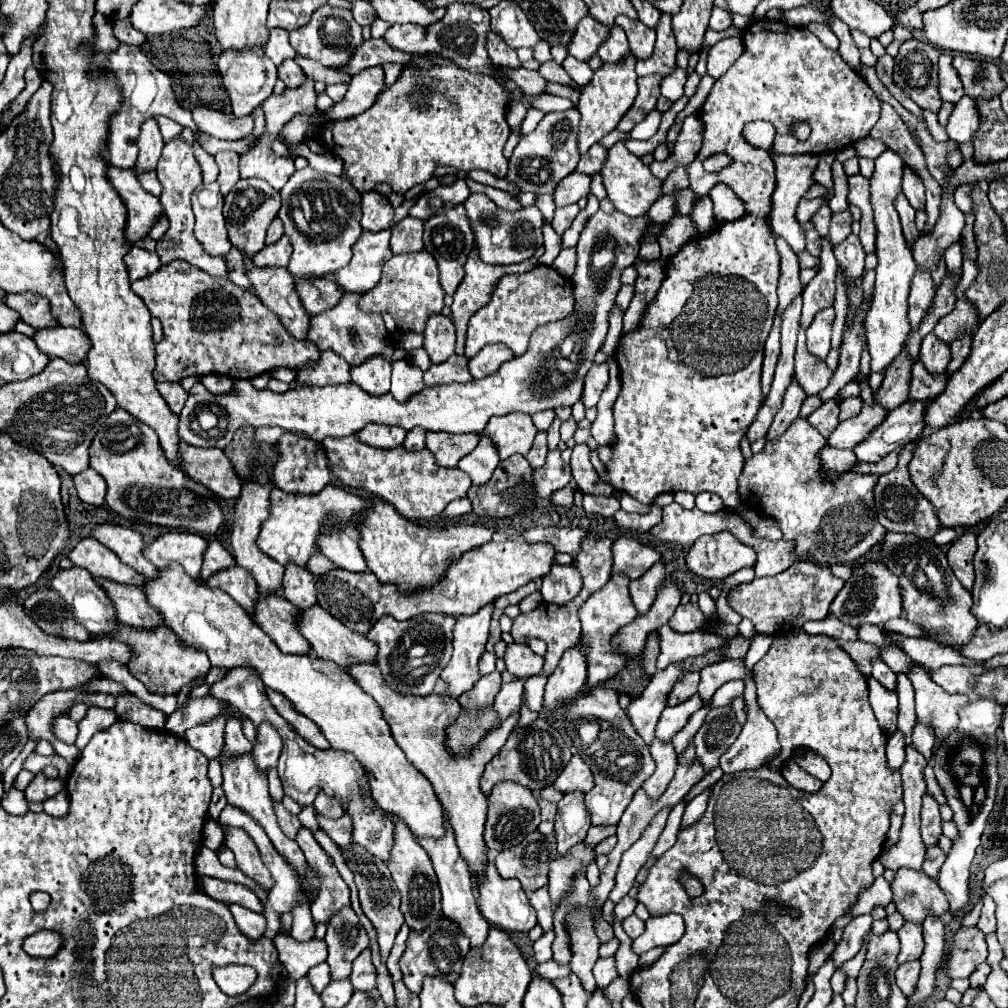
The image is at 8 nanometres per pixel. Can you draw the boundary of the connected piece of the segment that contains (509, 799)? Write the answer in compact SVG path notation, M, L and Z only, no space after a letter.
M500 782L492 788L488 796L488 820L484 830L484 840L490 850L506 850L510 846L520 844L530 832L534 832L540 824L540 806L534 794L516 782Z

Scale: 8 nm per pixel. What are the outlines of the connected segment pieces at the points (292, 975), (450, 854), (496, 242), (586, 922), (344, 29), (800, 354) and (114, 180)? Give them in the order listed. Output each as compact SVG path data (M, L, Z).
M278 932L274 936L274 946L278 948L280 962L288 970L290 980L300 980L312 966L326 960L326 942L310 940L310 942L296 942L292 936Z
M446 822L446 834L444 838L418 838L420 846L428 852L430 860L432 860L432 866L436 870L436 876L438 876L438 886L440 886L440 892L442 892L442 912L448 920L452 920L454 924L458 924L458 928L462 930L462 934L470 940L470 946L472 948L478 948L486 942L488 938L488 932L490 932L490 924L484 920L484 916L480 914L478 910L478 904L476 904L476 896L474 896L474 886L472 886L472 876L468 874L468 868L464 866L458 850L456 850L456 842L454 842L454 834L452 834L452 828L448 826Z
M470 194L464 202L468 220L474 232L474 242L482 262L486 264L516 264L534 256L536 248L542 246L542 224L544 218L536 206L526 206L516 212L508 212L496 206L484 194Z
M578 910L568 918L570 924L570 942L572 942L572 960L570 960L570 968L574 974L580 976L580 980L584 982L584 988L594 992L596 990L596 980L592 974L592 968L596 964L596 960L600 958L598 948L600 942L594 936L594 928L592 928L592 920L590 920L590 912Z
M322 6L312 14L312 20L308 26L302 26L300 30L290 32L290 44L300 56L318 60L324 66L338 68L348 62L352 56L352 50L362 42L362 28L360 24L352 18L352 12L346 8L334 8L334 6Z
M800 328L798 346L796 346L794 378L798 380L798 384L802 386L806 396L814 396L814 394L820 394L820 390L824 390L828 386L830 376L832 376L832 372L828 370L826 362L822 362L820 358L812 356L806 350L806 330Z
M108 166L106 176L128 210L128 220L126 220L126 230L124 230L126 242L134 244L146 238L148 230L152 228L152 222L156 222L156 216L162 214L160 200L148 194L138 184L134 170L122 170L116 166Z

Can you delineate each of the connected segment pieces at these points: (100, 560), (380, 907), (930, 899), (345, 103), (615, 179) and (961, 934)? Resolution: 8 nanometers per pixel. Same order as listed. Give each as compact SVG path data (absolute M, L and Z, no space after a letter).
M92 536L82 538L68 552L68 558L74 562L74 566L86 568L94 578L110 578L114 582L134 584L134 586L142 586L146 580L134 568L122 564L120 558L116 558L116 554L112 554L112 550L108 550L104 544L100 544Z
M352 844L352 850L342 850L342 852L344 852L344 858L346 858L350 870L354 872L354 882L360 892L362 910L378 934L380 956L382 956L382 962L386 964L390 948L394 944L394 936L398 934L398 930L404 924L404 916L400 912L400 892L396 890L396 884L392 882L388 866L384 862L380 862L380 858L372 858L372 854L368 854L362 846L356 846L356 844Z
M900 868L896 872L892 892L896 908L904 920L922 922L928 910L936 910L940 916L948 910L948 900L940 886L930 876L916 874L916 870Z
M378 66L368 68L350 80L350 88L348 88L344 100L332 104L332 108L328 108L324 112L324 116L328 120L340 120L340 118L356 116L356 114L360 114L372 106L372 102L376 100L378 92L382 88L384 88L382 70L378 70Z
M623 141L616 142L610 150L608 150L608 158L600 170L602 178L604 178L604 188L608 192L610 202L614 204L616 210L624 212L626 216L644 216L648 212L648 206L652 206L652 202L656 202L658 196L662 196L662 180L654 178L652 172L648 170L648 166L642 164L642 160L634 154L630 154L626 150Z
M978 926L960 928L954 936L952 958L948 960L948 976L950 978L968 978L978 964L986 962L988 950L984 934Z

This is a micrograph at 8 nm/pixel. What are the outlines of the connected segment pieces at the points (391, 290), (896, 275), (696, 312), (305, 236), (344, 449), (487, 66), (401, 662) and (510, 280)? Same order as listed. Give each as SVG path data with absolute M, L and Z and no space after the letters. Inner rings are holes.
M412 252L412 254L396 254L384 264L380 282L362 294L360 308L364 312L388 312L392 314L398 330L402 332L422 332L426 326L426 318L432 312L440 312L444 308L444 290L440 288L440 270L436 260L426 252Z
M890 148L884 150L876 158L876 168L870 178L870 202L874 210L874 224L876 224L875 251L878 256L878 266L875 273L875 288L870 310L866 314L866 338L868 338L868 352L872 356L872 372L884 372L892 360L902 352L904 338L908 336L910 322L908 322L908 294L910 282L916 272L916 264L912 262L912 250L904 242L900 218L894 208L894 200L900 194L904 162L902 158L892 152Z
M762 18L762 20L754 20L754 24L750 24L746 30L744 30L744 52L742 56L732 64L732 68L728 68L726 74L722 74L712 92L708 94L706 102L702 104L700 108L700 118L704 122L704 142L702 142L702 148L696 156L696 160L692 164L686 166L688 170L688 180L690 180L690 190L696 192L696 194L708 194L708 190L712 188L714 182L726 182L734 192L736 196L744 202L744 208L746 208L746 214L738 220L732 220L732 222L722 222L714 234L704 234L700 236L696 242L688 242L684 244L684 248L680 248L680 252L668 262L666 266L666 280L662 282L660 290L656 292L656 298L646 306L644 310L644 316L642 320L638 322L638 326L630 332L624 332L622 338L620 338L620 344L616 348L616 360L618 360L618 366L620 366L620 380L622 380L622 390L620 390L620 396L614 404L614 420L616 420L616 444L612 444L612 460L606 464L606 480L608 484L612 484L618 492L628 492L632 498L640 500L642 504L652 504L654 498L658 494L664 494L664 492L678 492L678 490L686 490L686 492L692 492L692 494L700 494L700 492L714 492L718 494L726 508L736 508L740 504L740 494L738 494L738 476L742 472L742 466L744 466L744 456L740 452L740 440L744 438L748 426L752 424L752 420L756 418L762 402L764 402L764 396L762 396L762 386L760 386L760 372L762 372L762 354L764 354L764 342L768 338L768 332L770 332L770 326L772 326L772 320L774 320L774 314L776 314L776 308L778 308L778 296L776 296L776 284L778 284L778 272L780 272L780 256L778 256L778 250L776 250L776 244L774 244L774 232L772 232L772 226L770 226L770 210L772 210L772 194L774 194L774 188L776 188L776 178L774 178L774 154L822 154L822 152L836 152L844 146L850 146L854 144L856 140L860 138L866 138L868 132L872 130L872 126L878 122L880 118L880 100L878 96L872 92L872 88L866 84L866 80L854 70L850 68L842 56L830 48L826 48L810 30L806 28L796 28L796 26L788 26L784 24L782 20L768 20L768 18ZM754 120L766 120L766 122L772 122L776 126L776 140L774 140L774 146L772 150L758 150L754 146L750 146L746 142L746 138L742 136L742 130L748 122L754 122ZM794 120L806 120L812 128L812 134L806 142L800 142L792 136L790 132L790 124ZM714 154L726 154L732 158L732 164L726 166L722 172L704 172L704 168L700 166L702 164L702 156L704 160L714 156Z
M296 170L282 192L282 208L278 212L284 222L284 232L290 238L294 252L288 270L294 276L326 276L344 268L352 260L352 246L362 234L360 226L360 192L348 186L340 176L328 176L312 170Z
M356 434L344 438L326 438L322 444L326 448L328 466L342 486L386 500L408 520L432 518L440 514L446 504L464 498L472 484L468 474L464 474L460 468L438 466L434 462L434 454L430 454L426 448L420 452L408 452L404 446L384 450L360 442Z
M454 2L452 6L446 8L446 16L430 26L416 26L416 24L392 24L384 40L408 54L438 54L444 58L450 58L458 66L474 72L492 72L492 62L486 54L484 42L486 42L486 32L490 30L488 26L488 12L480 10L480 6L468 6L462 2Z
M420 614L406 622L394 618L380 618L376 626L366 634L376 646L376 664L382 670L386 684L398 694L428 696L434 692L436 682L440 680L442 670L446 668L452 656L452 628L456 624L454 616L446 614Z
M536 266L524 274L506 274L494 288L490 302L476 310L476 314L468 322L466 336L466 358L474 358L486 344L506 344L514 356L522 356L528 350L528 342L532 332L556 320L570 316L576 308L572 282L558 274L550 266Z

